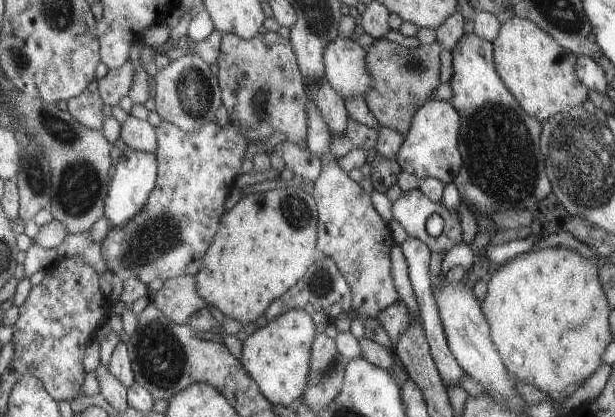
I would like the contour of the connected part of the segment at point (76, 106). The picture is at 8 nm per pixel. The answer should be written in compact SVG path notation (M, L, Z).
M98 79L92 81L90 85L78 97L73 97L68 101L68 110L67 112L80 123L80 125L84 125L84 127L88 127L90 129L101 129L104 121L106 120L106 116L104 115L104 111L102 111L102 107L104 107L103 97L100 97Z

